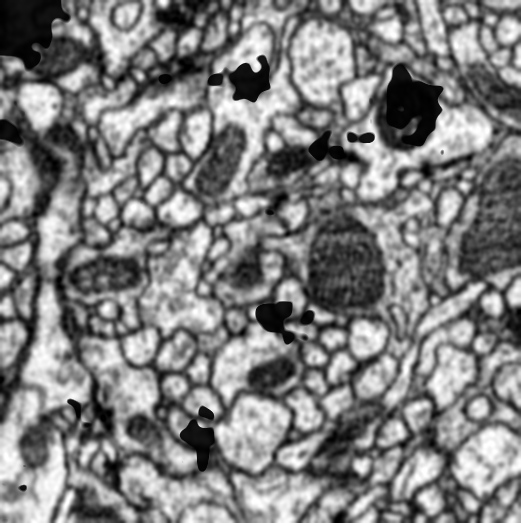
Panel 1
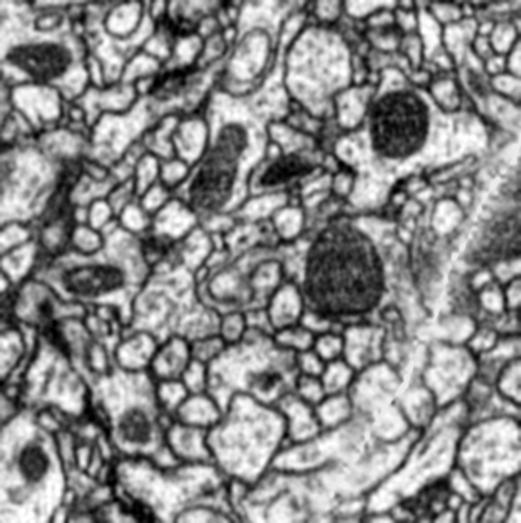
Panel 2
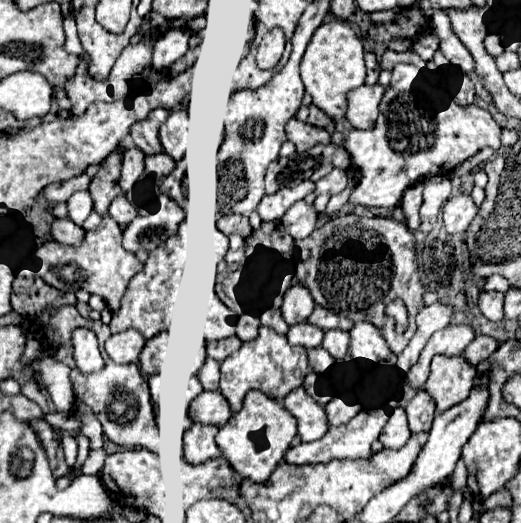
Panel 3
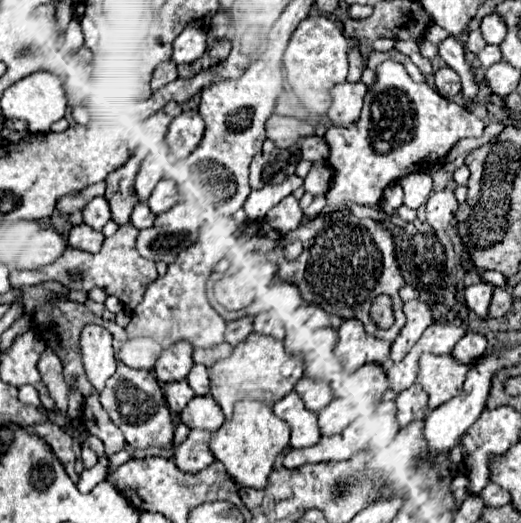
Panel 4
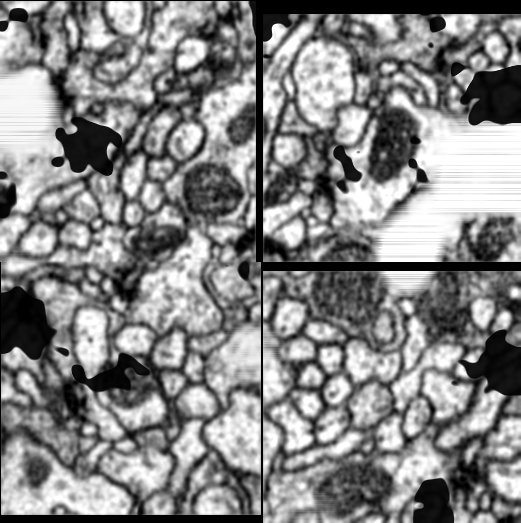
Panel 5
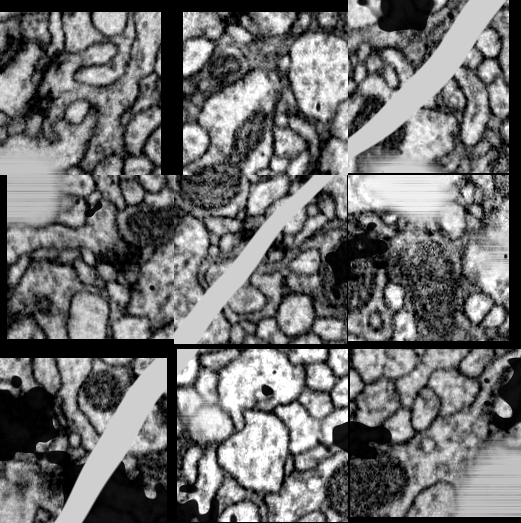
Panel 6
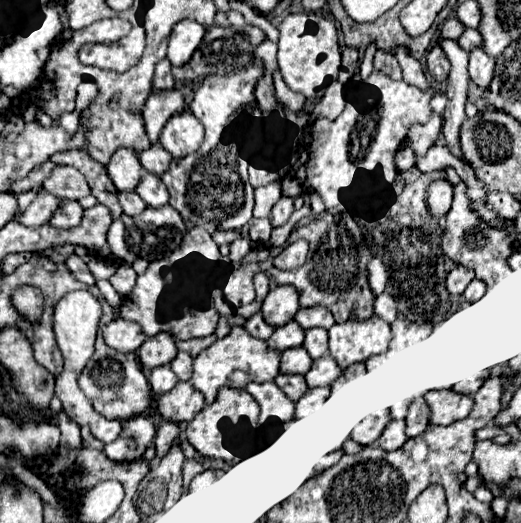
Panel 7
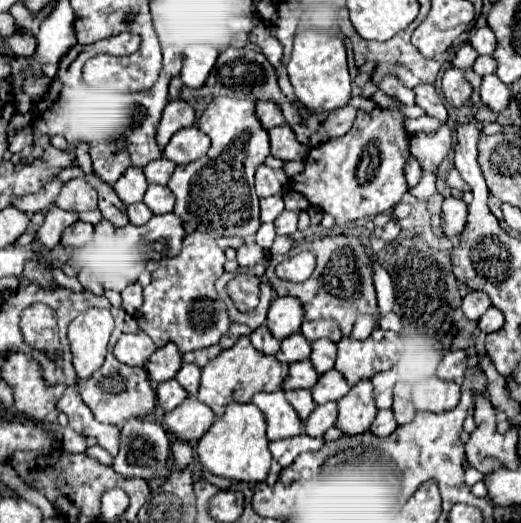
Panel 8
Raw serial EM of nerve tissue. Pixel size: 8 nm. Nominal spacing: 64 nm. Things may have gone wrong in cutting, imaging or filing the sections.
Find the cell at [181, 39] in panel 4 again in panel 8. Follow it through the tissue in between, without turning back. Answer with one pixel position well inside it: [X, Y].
[199, 57]

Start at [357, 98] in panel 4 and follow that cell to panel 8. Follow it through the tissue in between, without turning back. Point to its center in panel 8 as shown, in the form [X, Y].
[340, 122]

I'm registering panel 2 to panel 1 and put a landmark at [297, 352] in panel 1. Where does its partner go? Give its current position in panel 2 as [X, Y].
[294, 357]

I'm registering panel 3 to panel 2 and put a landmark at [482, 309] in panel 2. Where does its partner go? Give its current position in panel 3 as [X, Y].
[484, 315]

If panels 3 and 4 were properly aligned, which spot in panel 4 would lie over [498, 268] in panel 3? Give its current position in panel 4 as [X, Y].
[485, 262]

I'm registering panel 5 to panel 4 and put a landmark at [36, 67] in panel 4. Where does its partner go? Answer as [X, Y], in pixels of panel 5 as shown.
[25, 64]

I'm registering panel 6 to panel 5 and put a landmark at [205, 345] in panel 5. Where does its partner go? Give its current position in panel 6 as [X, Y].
[218, 360]

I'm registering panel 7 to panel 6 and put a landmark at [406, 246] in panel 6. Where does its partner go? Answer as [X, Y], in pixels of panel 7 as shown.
[395, 226]

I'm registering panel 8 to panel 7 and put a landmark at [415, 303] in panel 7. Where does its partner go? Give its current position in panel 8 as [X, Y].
[431, 326]

